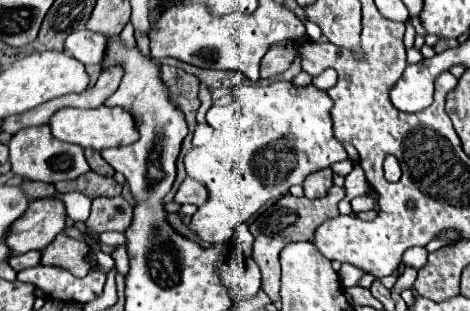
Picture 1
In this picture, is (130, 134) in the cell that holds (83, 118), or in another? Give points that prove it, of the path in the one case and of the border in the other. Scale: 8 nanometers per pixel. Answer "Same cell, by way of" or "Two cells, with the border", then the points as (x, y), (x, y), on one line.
Same cell, by way of (124, 129)

